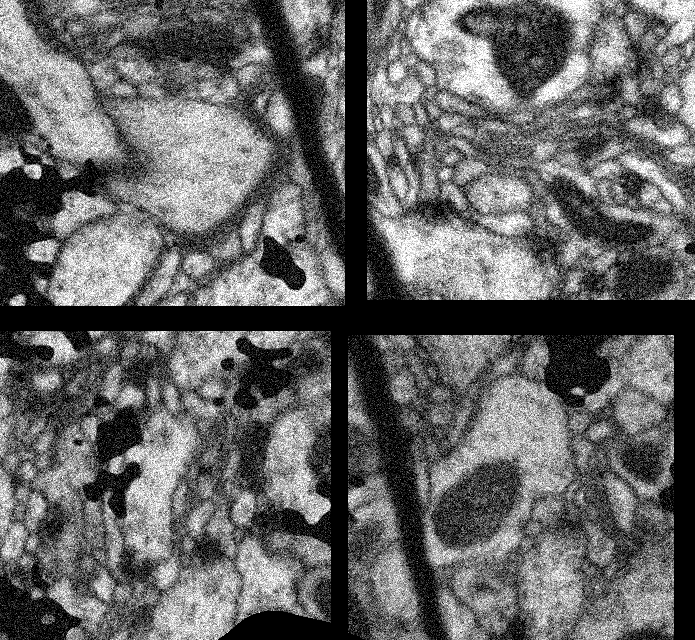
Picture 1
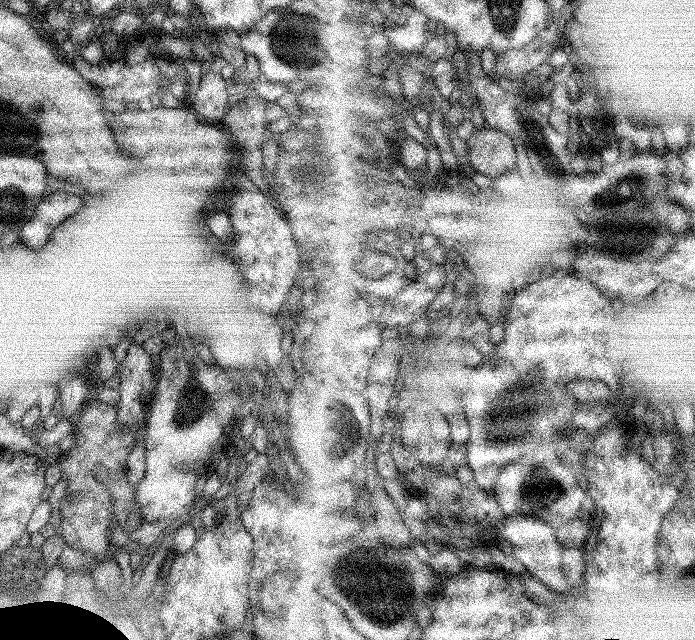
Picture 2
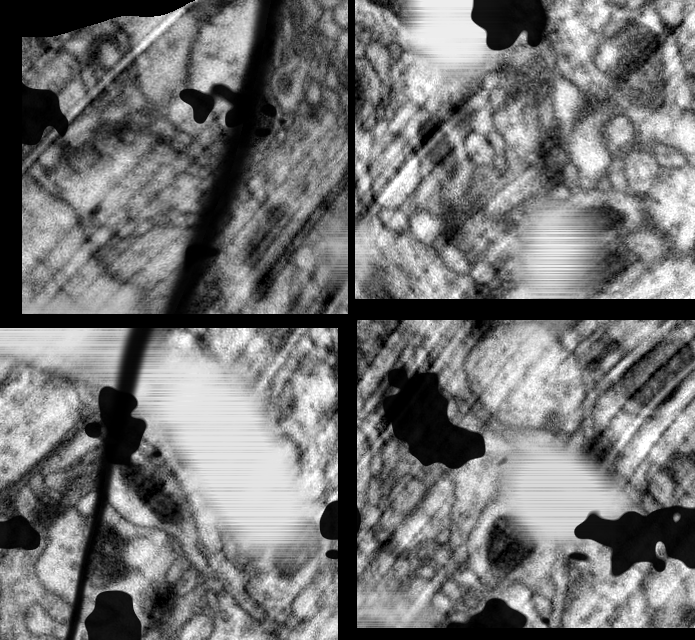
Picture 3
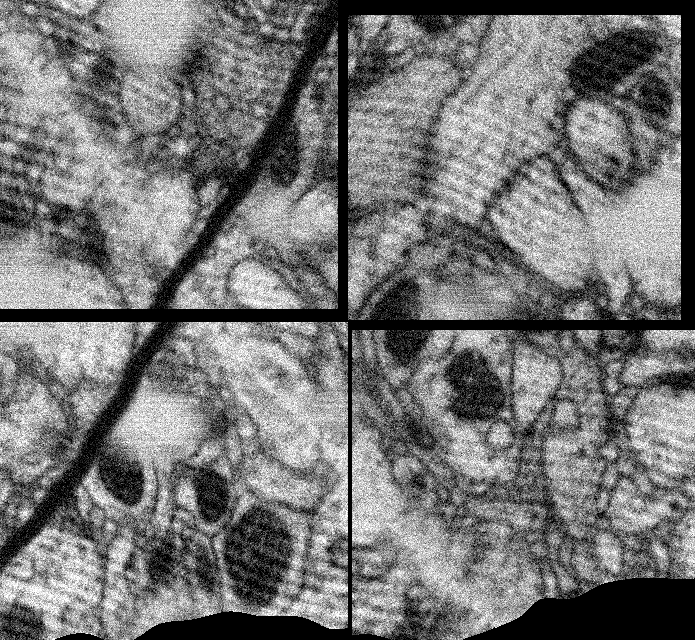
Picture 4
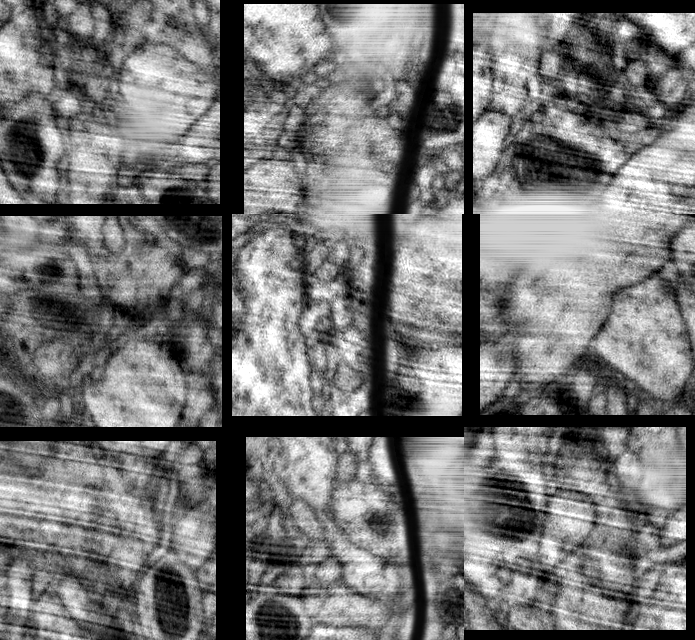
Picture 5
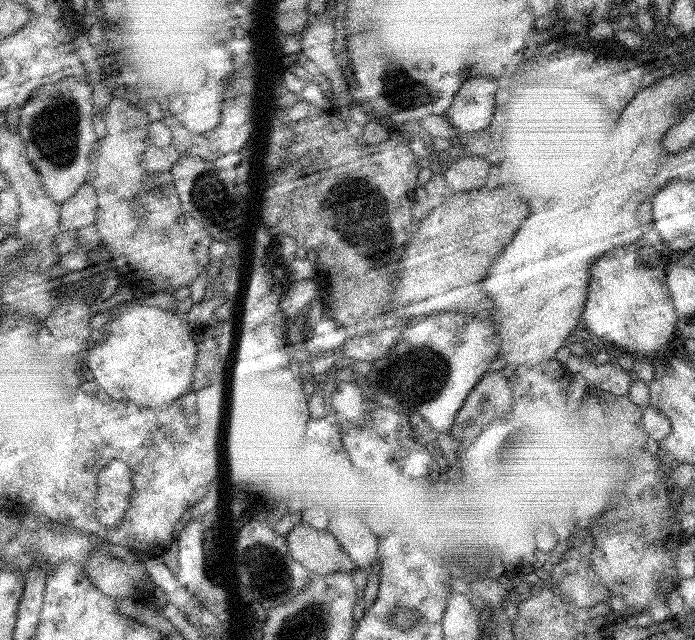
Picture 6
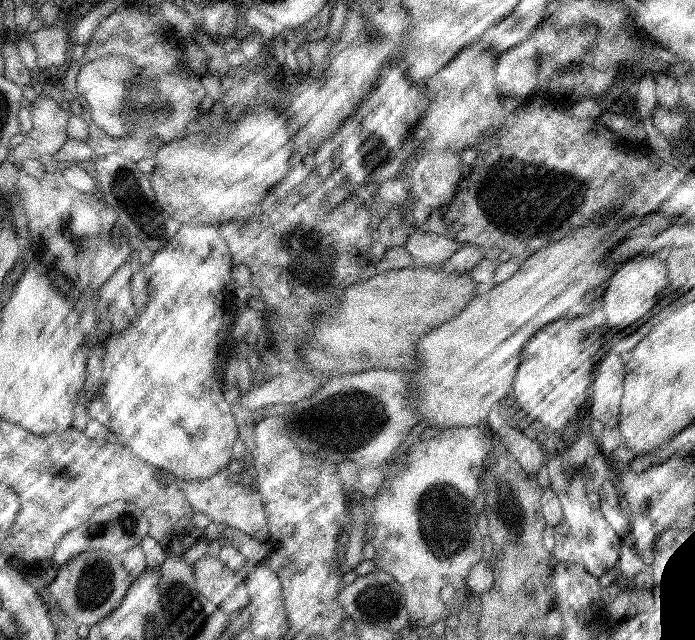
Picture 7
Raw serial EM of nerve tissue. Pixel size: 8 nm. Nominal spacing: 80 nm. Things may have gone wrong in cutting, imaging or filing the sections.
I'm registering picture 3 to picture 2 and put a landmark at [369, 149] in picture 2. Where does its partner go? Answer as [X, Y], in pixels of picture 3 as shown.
[305, 202]

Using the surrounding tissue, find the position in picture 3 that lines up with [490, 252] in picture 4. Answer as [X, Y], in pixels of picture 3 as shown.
[82, 441]

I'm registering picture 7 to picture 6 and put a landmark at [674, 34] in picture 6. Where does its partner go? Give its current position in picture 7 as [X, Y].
[658, 122]

